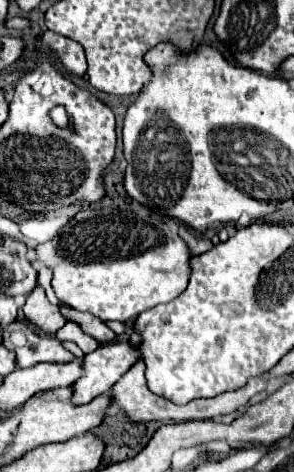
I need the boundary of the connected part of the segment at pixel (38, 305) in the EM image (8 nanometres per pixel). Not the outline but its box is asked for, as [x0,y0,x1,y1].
[23,287,65,335]

